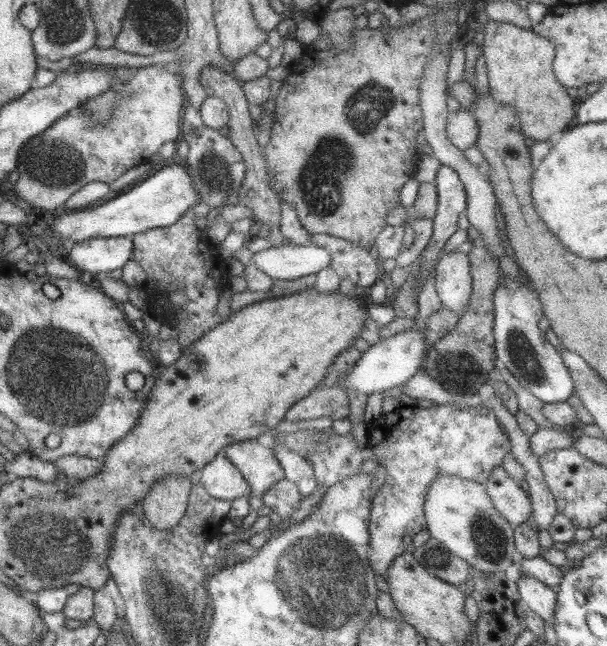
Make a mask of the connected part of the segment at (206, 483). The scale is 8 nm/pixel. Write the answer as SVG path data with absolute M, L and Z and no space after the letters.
M219 451L201 468L200 481L209 496L232 501L243 495L251 494L251 490L243 475L227 460L225 453Z

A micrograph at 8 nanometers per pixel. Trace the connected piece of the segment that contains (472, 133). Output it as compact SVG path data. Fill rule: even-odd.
M459 108L457 111L448 111L445 130L451 144L464 151L473 145L477 138L477 121L469 110Z

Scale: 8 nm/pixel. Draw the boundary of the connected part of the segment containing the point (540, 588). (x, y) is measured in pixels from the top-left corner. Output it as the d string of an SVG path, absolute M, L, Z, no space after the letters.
M521 575L515 580L518 593L526 608L535 612L543 622L553 626L555 621L556 590L531 577Z

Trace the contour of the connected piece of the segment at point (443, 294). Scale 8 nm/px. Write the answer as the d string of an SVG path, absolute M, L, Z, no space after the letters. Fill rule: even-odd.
M464 248L450 251L439 260L435 269L435 291L441 307L458 314L458 317L465 311L472 292L472 281L468 272L466 253L467 251Z

